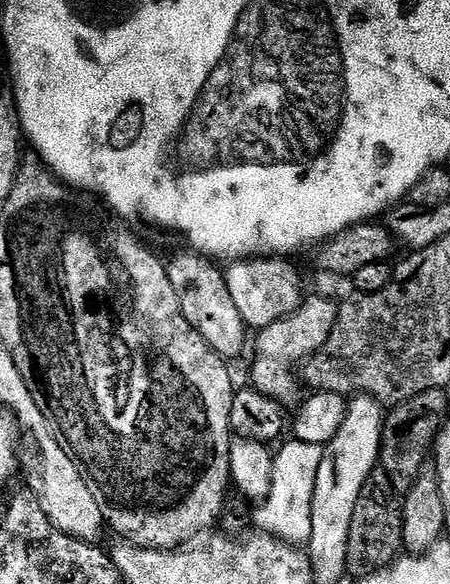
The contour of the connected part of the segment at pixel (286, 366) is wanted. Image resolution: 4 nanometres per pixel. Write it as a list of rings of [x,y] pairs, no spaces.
[[[306,295],[302,307],[291,315],[269,324],[258,331],[255,340],[255,354],[251,366],[252,389],[266,398],[277,401],[285,408],[298,407],[305,398],[299,373],[301,363],[318,352],[332,335],[333,326],[339,315],[338,301],[323,296]]]

